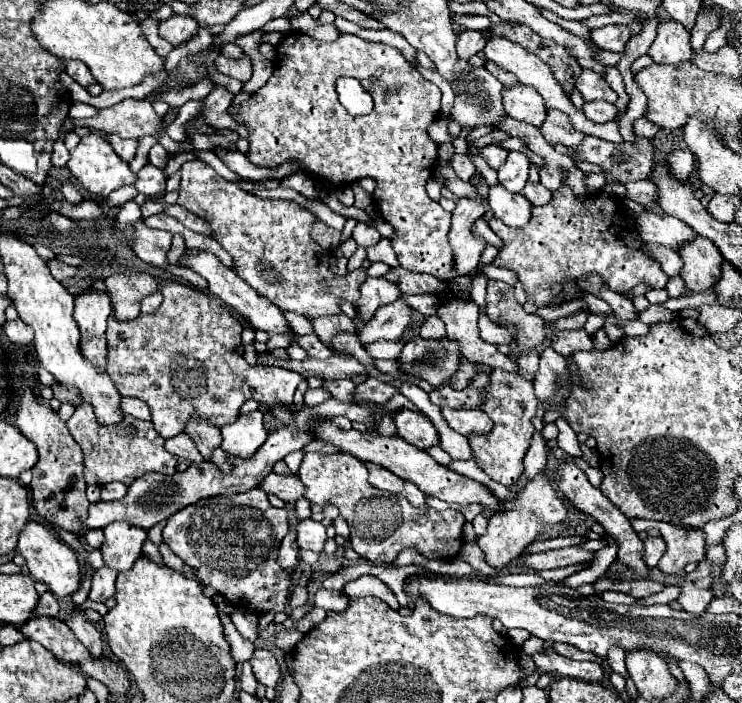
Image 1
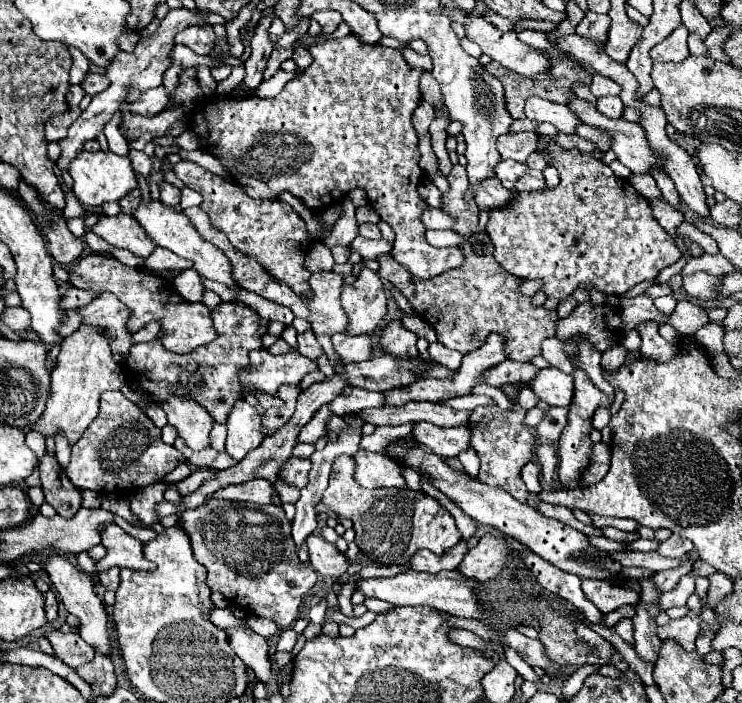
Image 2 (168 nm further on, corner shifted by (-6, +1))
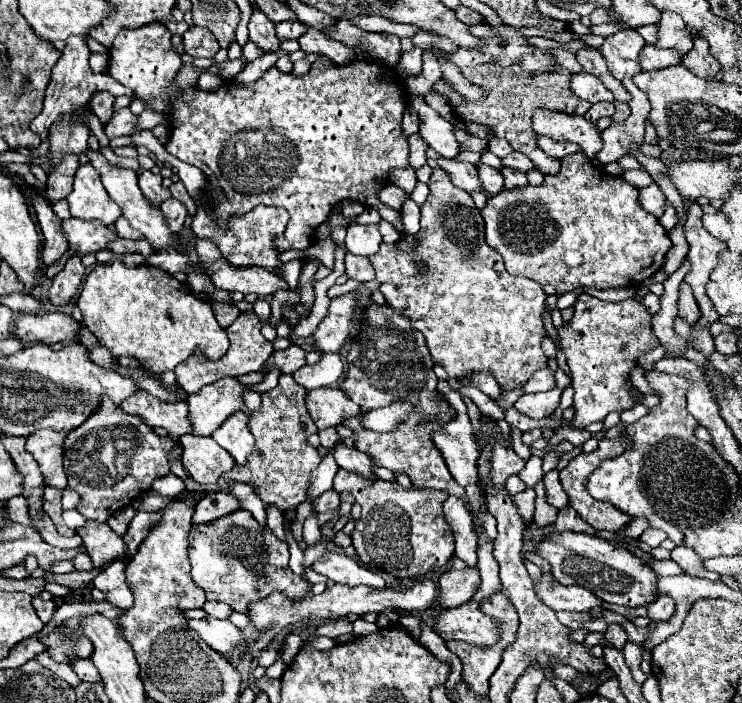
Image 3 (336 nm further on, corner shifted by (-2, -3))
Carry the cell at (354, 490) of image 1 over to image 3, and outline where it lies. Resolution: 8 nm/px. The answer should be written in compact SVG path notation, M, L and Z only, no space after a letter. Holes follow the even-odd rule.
M347 470L337 472L333 490L337 494L353 494L363 508L351 538L357 556L369 570L389 572L397 578L419 578L445 566L453 556L453 534L443 518L443 502L449 496L447 492L431 488L403 490L397 482L383 480L369 484L361 476Z

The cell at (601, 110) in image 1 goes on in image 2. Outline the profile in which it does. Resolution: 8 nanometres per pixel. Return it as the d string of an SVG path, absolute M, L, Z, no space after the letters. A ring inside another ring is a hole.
M603 96L597 100L597 110L607 118L621 118L623 116L623 102L619 96Z

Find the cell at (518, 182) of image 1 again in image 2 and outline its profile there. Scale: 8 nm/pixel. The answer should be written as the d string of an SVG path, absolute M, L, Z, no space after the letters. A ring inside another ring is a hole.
M501 160L501 162L495 166L495 176L499 178L499 182L501 182L507 190L513 190L517 178L519 178L525 170L527 170L527 166L521 164L521 162Z

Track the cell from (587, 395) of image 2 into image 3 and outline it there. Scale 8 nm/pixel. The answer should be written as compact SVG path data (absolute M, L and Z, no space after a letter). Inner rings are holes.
M579 294L573 304L573 318L557 328L559 348L567 356L571 370L571 386L575 390L575 416L571 428L587 428L593 422L605 420L611 410L627 410L635 402L629 384L629 370L645 348L655 348L657 338L651 330L651 316L637 300L603 302L589 294Z

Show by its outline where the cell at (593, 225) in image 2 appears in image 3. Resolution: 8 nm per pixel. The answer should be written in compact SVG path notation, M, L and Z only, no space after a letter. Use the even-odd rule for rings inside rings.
M569 154L561 160L559 172L545 176L541 186L503 190L487 200L481 212L485 218L487 244L503 256L509 274L525 276L539 284L551 284L557 294L571 292L579 286L593 286L597 290L639 286L663 268L671 240L659 220L641 208L637 196L637 188L623 178L595 168L585 156L581 156L579 162L579 154Z

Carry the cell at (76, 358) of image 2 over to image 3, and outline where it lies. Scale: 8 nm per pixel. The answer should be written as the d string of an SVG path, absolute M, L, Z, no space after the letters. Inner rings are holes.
M51 428L33 432L33 436L27 436L27 446L25 446L39 462L45 484L55 486L55 488L67 486L67 476L63 470L65 434L69 432L53 432Z

